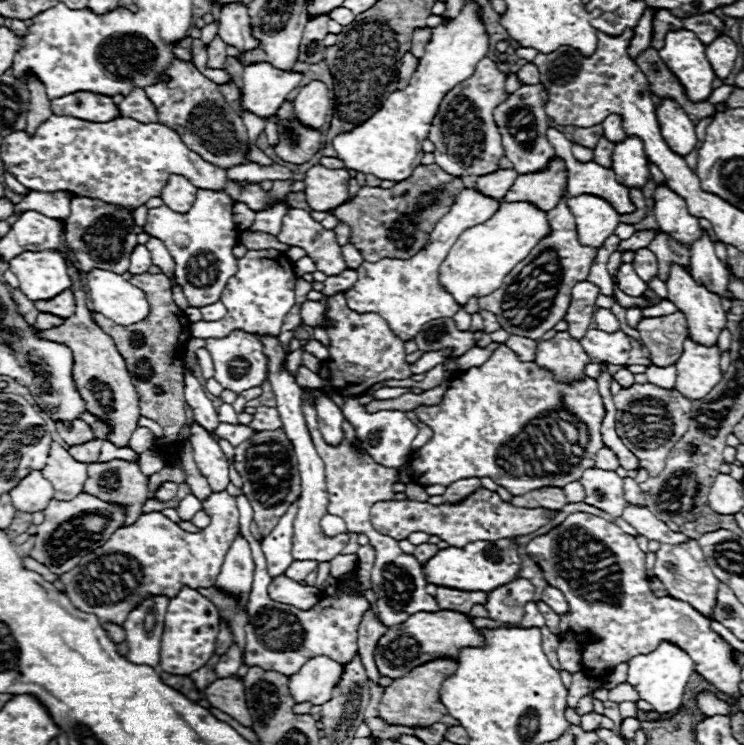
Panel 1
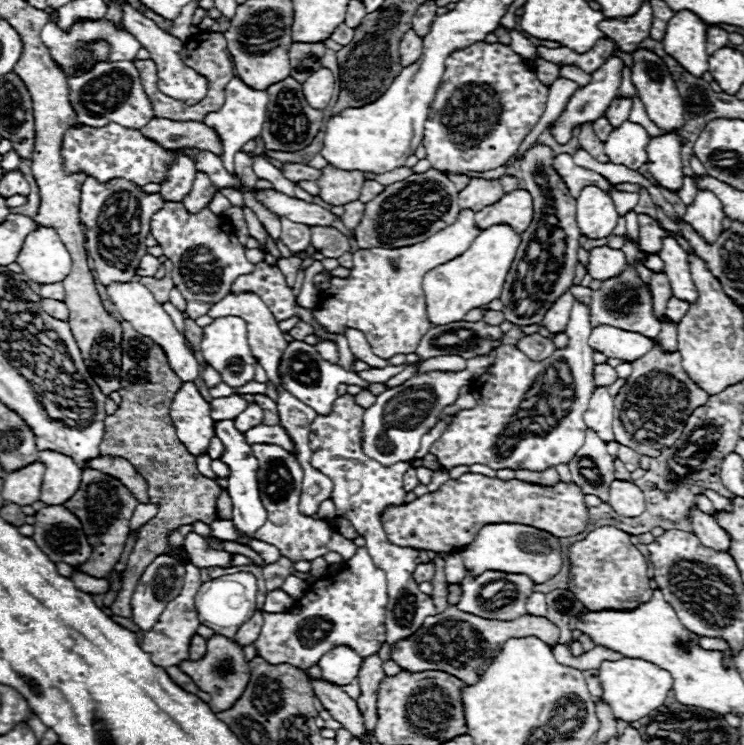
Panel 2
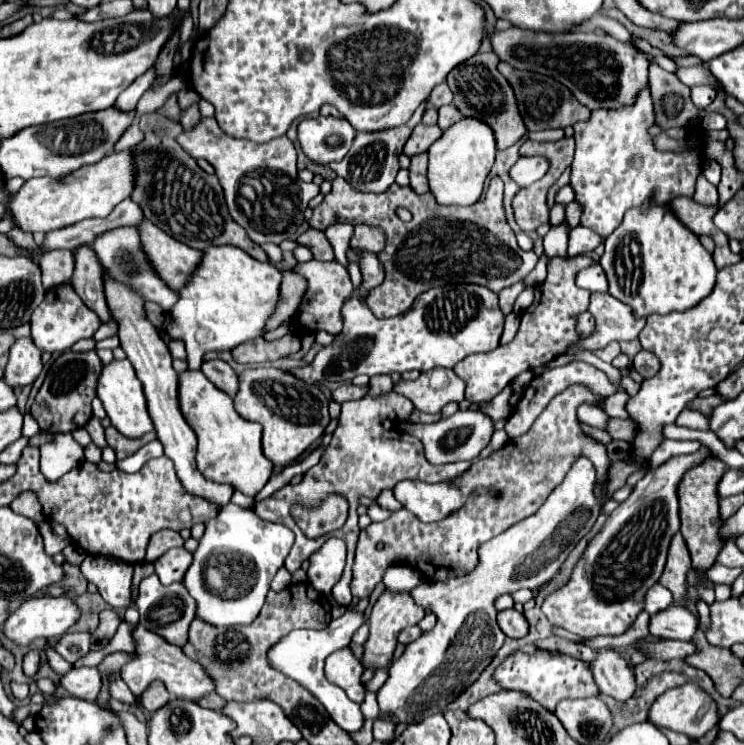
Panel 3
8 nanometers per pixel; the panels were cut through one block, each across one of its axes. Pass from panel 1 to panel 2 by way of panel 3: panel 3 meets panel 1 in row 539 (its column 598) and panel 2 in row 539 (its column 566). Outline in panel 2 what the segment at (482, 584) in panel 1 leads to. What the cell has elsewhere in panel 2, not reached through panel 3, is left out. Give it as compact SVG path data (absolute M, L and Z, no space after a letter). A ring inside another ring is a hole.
M490 524L476 534L474 542L470 546L464 546L460 552L462 562L468 572L474 576L486 572L486 570L498 570L506 574L526 574L536 584L550 580L558 574L562 566L562 552L558 538L554 538L548 532L542 532L538 528L530 528L524 524Z

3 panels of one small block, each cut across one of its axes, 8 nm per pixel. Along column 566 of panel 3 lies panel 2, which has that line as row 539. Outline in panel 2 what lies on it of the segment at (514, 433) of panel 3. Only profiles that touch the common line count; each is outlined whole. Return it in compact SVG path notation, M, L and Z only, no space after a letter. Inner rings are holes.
M340 396L338 398L338 404L336 408L332 410L330 416L318 416L312 426L310 426L310 448L312 448L312 466L316 470L320 470L322 474L326 474L334 488L332 488L332 494L330 494L330 500L334 502L336 506L336 514L350 520L352 526L356 528L358 536L362 536L366 540L366 548L368 548L368 554L372 556L372 562L386 572L386 578L388 578L388 606L386 606L386 642L392 644L392 642L398 642L402 638L408 638L410 634L414 634L426 616L434 616L436 614L436 608L434 608L434 602L428 594L420 592L418 588L418 582L414 580L414 568L416 568L416 558L418 558L418 552L414 548L402 548L402 546L396 546L396 544L390 544L386 540L386 532L382 528L382 522L380 522L380 514L382 510L388 506L388 504L404 504L404 496L406 496L406 490L404 490L404 484L402 484L402 476L404 472L410 468L410 462L398 462L394 466L380 466L378 462L374 462L372 458L368 458L364 452L362 452L362 436L358 434L360 432L360 424L362 424L362 414L364 414L364 408L356 404L354 396Z

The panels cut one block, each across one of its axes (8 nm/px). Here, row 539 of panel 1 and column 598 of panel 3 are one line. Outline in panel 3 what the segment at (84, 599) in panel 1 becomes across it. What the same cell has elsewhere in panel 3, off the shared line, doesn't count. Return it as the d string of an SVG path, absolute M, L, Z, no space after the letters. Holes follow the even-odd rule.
M642 90L634 106L624 106L618 110L594 110L588 122L574 124L574 140L576 140L576 156L572 162L570 182L576 190L576 200L582 204L582 220L580 224L586 228L594 228L596 234L608 238L616 226L620 226L624 214L630 208L640 208L646 200L650 204L666 204L678 196L692 196L694 184L700 172L700 140L690 134L690 150L682 154L658 152L652 144L652 136L648 136L648 126L654 124L654 104L650 98L650 90Z

